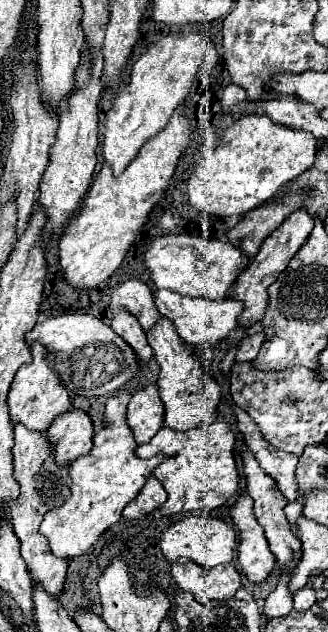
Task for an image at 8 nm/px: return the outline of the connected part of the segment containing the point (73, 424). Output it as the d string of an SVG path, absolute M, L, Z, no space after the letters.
M70 410L58 416L48 428L48 440L56 446L54 456L58 464L74 462L78 456L88 454L94 446L92 418L84 410Z

